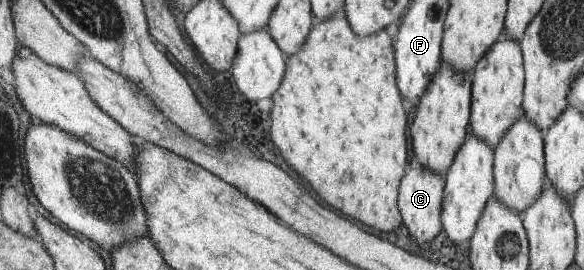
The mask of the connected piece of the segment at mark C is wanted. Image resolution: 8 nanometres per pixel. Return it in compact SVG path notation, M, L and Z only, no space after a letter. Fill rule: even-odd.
M413 160L407 169L407 174L398 188L398 207L402 213L402 222L407 227L410 239L420 248L433 244L441 228L441 204L445 196L445 178L427 170L419 161Z

